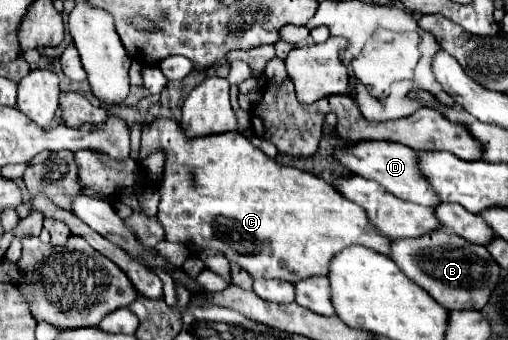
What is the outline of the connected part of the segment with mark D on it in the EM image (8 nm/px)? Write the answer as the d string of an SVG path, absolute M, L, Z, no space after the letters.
M361 141L357 145L351 147L343 147L335 151L335 159L345 165L347 169L351 169L353 173L377 181L379 185L383 185L389 193L393 193L399 199L417 203L417 205L425 205L425 207L437 207L443 201L437 197L437 193L433 193L433 187L429 185L429 181L425 181L425 175L419 169L419 159L417 159L417 151L409 149L407 145L397 145L391 141Z

